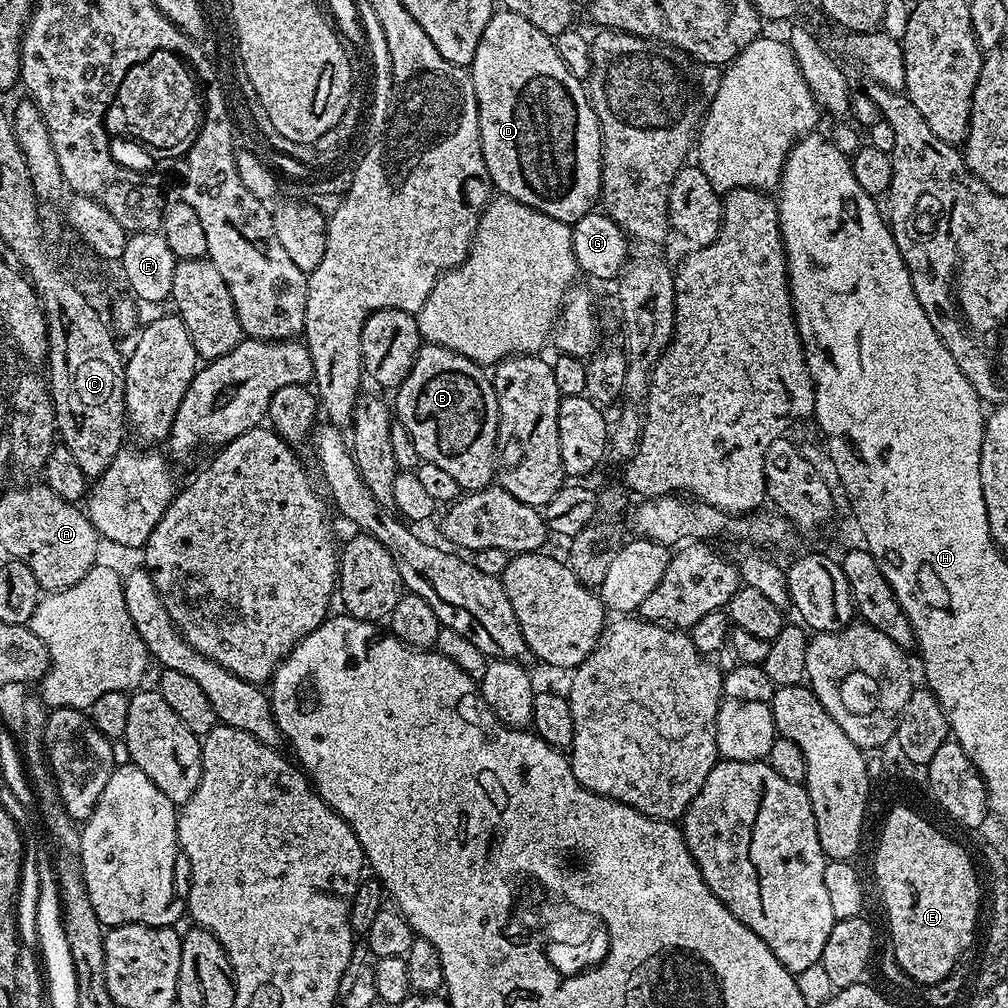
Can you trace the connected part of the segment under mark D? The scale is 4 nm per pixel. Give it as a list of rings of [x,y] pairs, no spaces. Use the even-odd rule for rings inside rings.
[[[497,11],[485,26],[470,71],[478,102],[482,154],[493,189],[569,226],[593,211],[592,203],[601,199],[600,123],[588,101],[585,81],[558,58],[553,37],[518,14]]]

